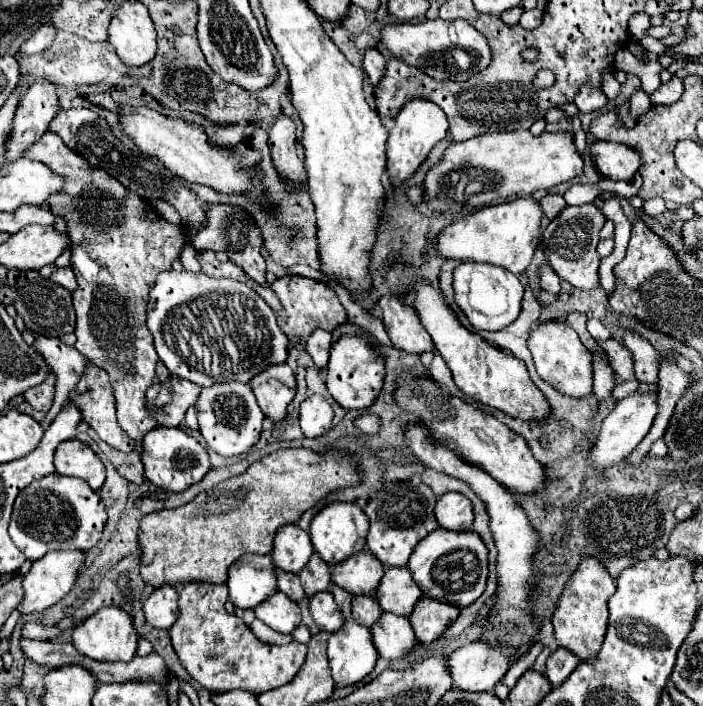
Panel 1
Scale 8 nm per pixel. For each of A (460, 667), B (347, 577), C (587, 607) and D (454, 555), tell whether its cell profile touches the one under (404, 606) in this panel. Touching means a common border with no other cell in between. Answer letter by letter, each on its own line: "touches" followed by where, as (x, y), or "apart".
A: apart
B: touches (380, 580)
C: apart
D: touches (414, 580)

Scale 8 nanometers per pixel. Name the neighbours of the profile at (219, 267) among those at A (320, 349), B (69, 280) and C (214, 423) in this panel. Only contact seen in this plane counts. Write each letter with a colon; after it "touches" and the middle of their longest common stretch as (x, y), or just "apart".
A: apart
B: apart
C: apart

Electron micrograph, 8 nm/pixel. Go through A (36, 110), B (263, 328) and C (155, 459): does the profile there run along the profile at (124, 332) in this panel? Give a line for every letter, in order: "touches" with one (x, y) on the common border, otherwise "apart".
A: touches (33, 143)
B: touches (145, 312)
C: touches (144, 435)

